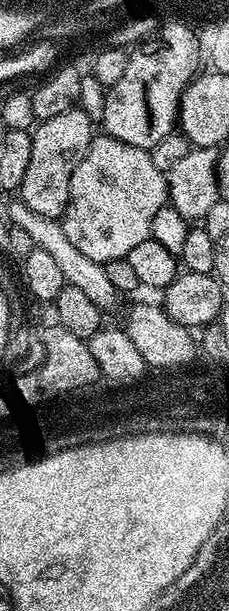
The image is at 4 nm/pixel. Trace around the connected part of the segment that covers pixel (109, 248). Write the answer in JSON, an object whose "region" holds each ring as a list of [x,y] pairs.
{"region":[[[100,133],[93,138],[70,177],[70,201],[62,220],[64,232],[82,254],[90,257],[90,261],[103,265],[115,259],[127,259],[134,245],[152,238],[154,216],[168,202],[168,177],[154,165],[151,150],[126,145],[114,137]]]}

